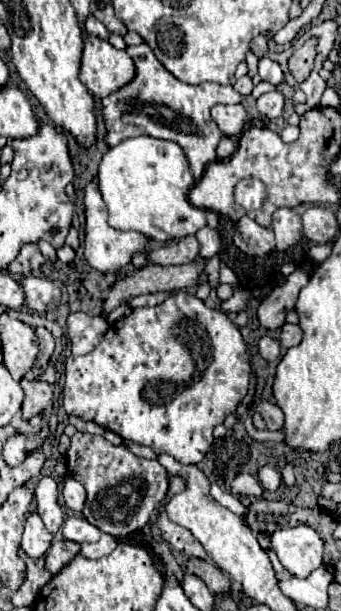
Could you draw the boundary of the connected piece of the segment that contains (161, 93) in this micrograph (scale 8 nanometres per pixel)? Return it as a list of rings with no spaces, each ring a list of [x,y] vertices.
[[[144,42],[140,46],[128,46],[126,52],[134,60],[136,76],[126,86],[108,94],[100,102],[102,106],[100,112],[106,126],[106,136],[104,136],[106,146],[112,148],[118,142],[132,136],[152,136],[152,138],[172,140],[182,146],[194,178],[200,180],[206,166],[216,160],[216,146],[222,137],[222,133],[211,118],[210,110],[216,104],[238,104],[242,96],[232,85],[206,82],[206,84],[190,86],[176,80],[156,60],[152,48]]]

